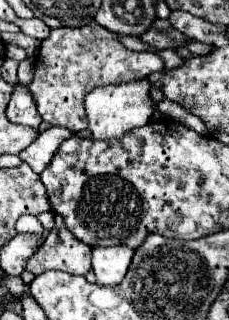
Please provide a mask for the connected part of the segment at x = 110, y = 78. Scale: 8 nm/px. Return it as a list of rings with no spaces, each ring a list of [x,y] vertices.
[[[90,22],[80,28],[54,28],[46,40],[42,40],[40,54],[34,66],[34,80],[30,82],[30,94],[36,102],[38,114],[48,126],[62,126],[70,132],[84,130],[86,112],[84,96],[106,84],[126,84],[142,80],[154,72],[162,72],[164,62],[154,52],[132,52],[124,48],[116,34]]]

